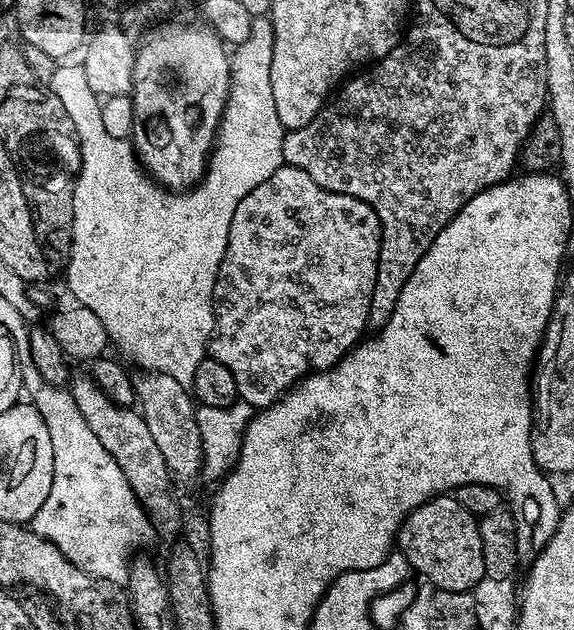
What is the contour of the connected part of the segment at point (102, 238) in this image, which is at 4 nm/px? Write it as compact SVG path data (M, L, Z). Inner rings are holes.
M268 16L252 17L250 38L246 38L246 42L235 45L230 59L232 61L232 89L228 94L228 105L224 108L224 117L220 120L220 131L216 133L216 143L208 158L208 168L204 171L204 177L200 179L199 184L195 188L187 190L169 190L160 187L144 171L137 157L136 149L128 140L110 138L110 134L106 134L106 126L102 126L102 110L100 109L102 100L87 85L83 63L57 63L50 81L52 93L58 98L58 102L62 102L62 106L66 106L66 114L70 114L70 122L74 122L76 136L80 139L80 170L76 177L76 189L74 190L74 238L72 239L72 250L66 256L68 288L72 291L74 298L72 300L77 305L88 307L97 314L98 318L102 320L105 330L108 331L109 341L120 347L121 354L119 353L119 355L125 361L133 360L137 364L135 367L140 370L170 374L170 378L178 378L178 382L182 382L186 386L190 386L194 382L194 370L198 370L198 362L206 359L208 341L212 339L216 326L216 315L212 312L212 295L220 263L226 254L228 235L230 234L230 218L234 218L234 210L238 210L238 202L242 202L242 198L246 198L246 194L250 194L250 190L254 190L254 186L266 182L266 178L270 178L270 174L274 174L274 170L278 170L284 164L284 133L286 130L278 118L278 106L274 106L274 86L270 82L270 68L271 63L274 62L274 26Z

